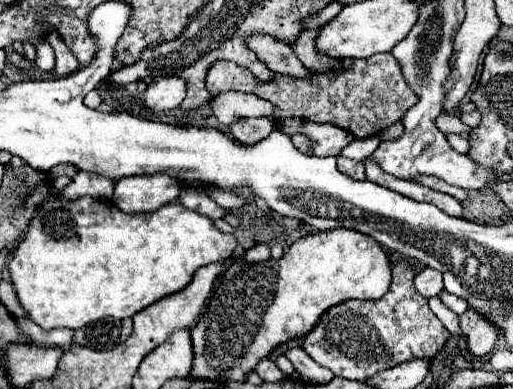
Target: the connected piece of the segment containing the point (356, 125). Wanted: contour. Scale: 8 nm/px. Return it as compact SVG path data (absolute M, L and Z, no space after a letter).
M389 52L367 58L365 66L345 66L345 72L337 72L337 76L333 76L333 72L327 72L313 74L313 78L309 80L293 80L289 76L275 74L269 84L257 84L257 80L253 80L253 74L239 64L217 60L207 72L207 90L215 96L227 90L253 92L277 106L277 116L273 116L273 120L293 116L311 122L329 122L333 126L345 128L355 138L377 136L381 130L399 122L403 114L417 102L417 96L411 92L411 88L405 84L405 78L401 76L397 60Z

